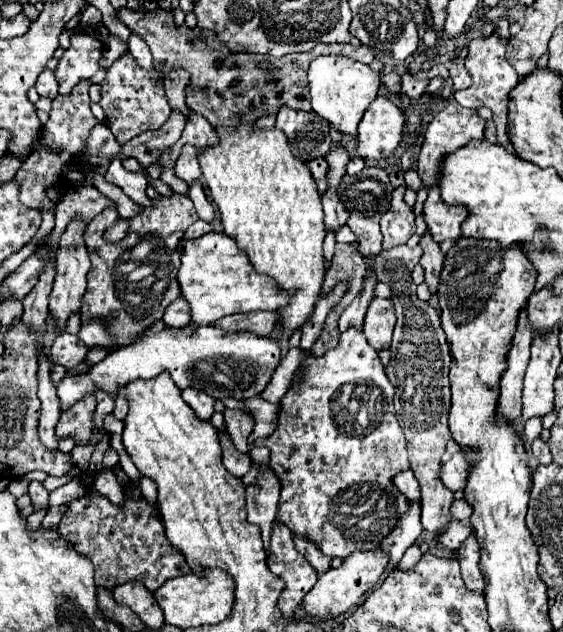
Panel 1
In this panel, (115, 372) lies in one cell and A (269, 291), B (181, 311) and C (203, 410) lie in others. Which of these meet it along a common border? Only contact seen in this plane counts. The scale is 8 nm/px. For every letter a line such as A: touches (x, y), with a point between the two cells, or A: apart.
A: touches (201, 324)
B: touches (178, 326)
C: touches (201, 390)

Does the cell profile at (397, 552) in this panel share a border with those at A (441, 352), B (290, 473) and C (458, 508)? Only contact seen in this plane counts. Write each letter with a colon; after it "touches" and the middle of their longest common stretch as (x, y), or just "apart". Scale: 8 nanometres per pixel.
A: touches (420, 514)
B: touches (396, 523)
C: apart

